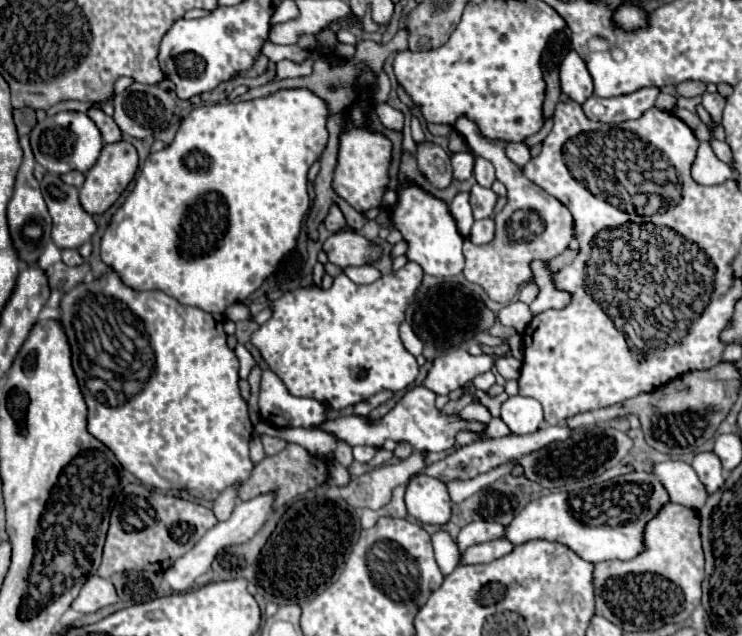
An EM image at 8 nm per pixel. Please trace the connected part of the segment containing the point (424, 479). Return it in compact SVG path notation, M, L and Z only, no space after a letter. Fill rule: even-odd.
M417 474L411 478L405 492L409 514L421 524L445 526L451 520L451 498L447 486L431 476Z

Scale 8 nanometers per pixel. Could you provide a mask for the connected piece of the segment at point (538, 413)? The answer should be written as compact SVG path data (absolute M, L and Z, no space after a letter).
M513 396L503 404L501 420L513 434L533 434L543 424L543 408L533 398Z

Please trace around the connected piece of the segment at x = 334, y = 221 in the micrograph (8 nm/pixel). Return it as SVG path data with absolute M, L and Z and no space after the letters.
M333 204L333 206L329 208L329 212L327 212L327 216L325 216L323 224L325 224L325 228L327 228L329 232L339 232L339 230L343 230L343 228L345 228L343 212L339 210L339 206L337 206L337 204Z

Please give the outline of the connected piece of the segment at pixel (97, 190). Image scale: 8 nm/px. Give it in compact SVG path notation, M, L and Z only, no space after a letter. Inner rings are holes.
M121 140L117 144L105 144L97 164L87 172L85 184L79 190L79 200L81 200L83 210L91 216L93 214L103 214L123 194L123 190L133 180L135 172L137 172L137 150L133 148L133 144L129 144L125 140Z

